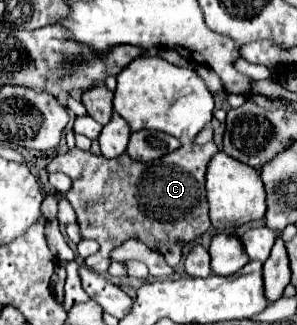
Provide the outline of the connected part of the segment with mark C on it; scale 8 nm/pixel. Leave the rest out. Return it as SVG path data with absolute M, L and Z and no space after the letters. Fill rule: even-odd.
M212 141L206 145L184 143L174 153L150 163L132 161L126 153L118 159L104 159L78 147L56 155L46 169L62 171L72 179L72 187L64 193L64 199L68 199L76 211L82 239L94 239L100 245L100 251L88 257L86 265L96 273L106 273L110 251L122 241L136 237L162 253L168 265L176 267L182 257L178 239L190 243L210 227L204 175L216 151L218 147Z

